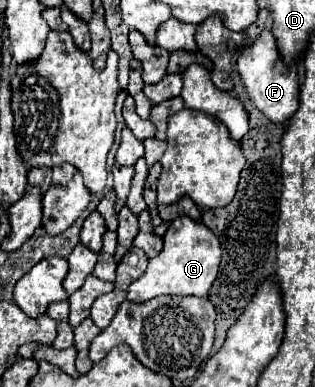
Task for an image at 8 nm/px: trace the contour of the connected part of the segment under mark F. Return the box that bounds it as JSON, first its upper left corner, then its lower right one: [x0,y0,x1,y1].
[238,33,298,125]

